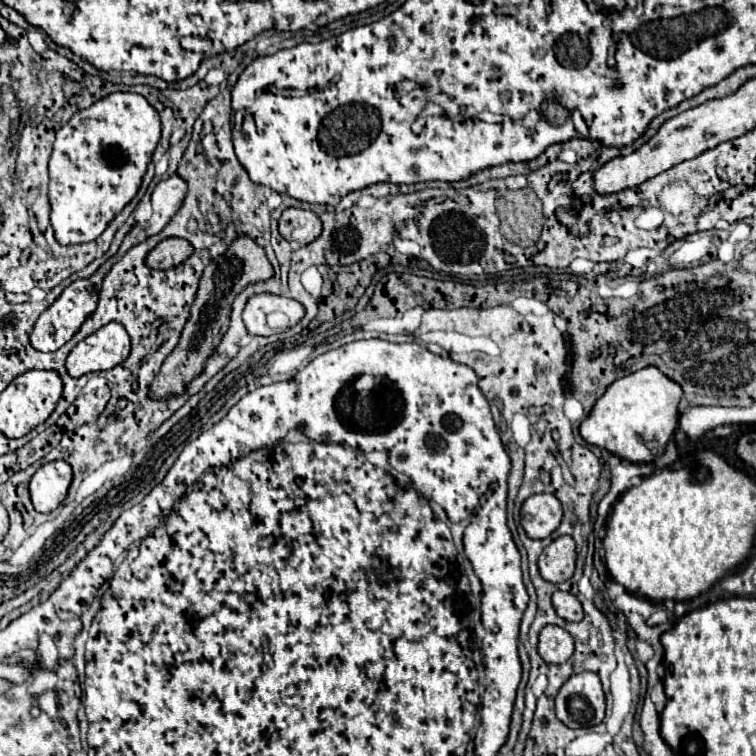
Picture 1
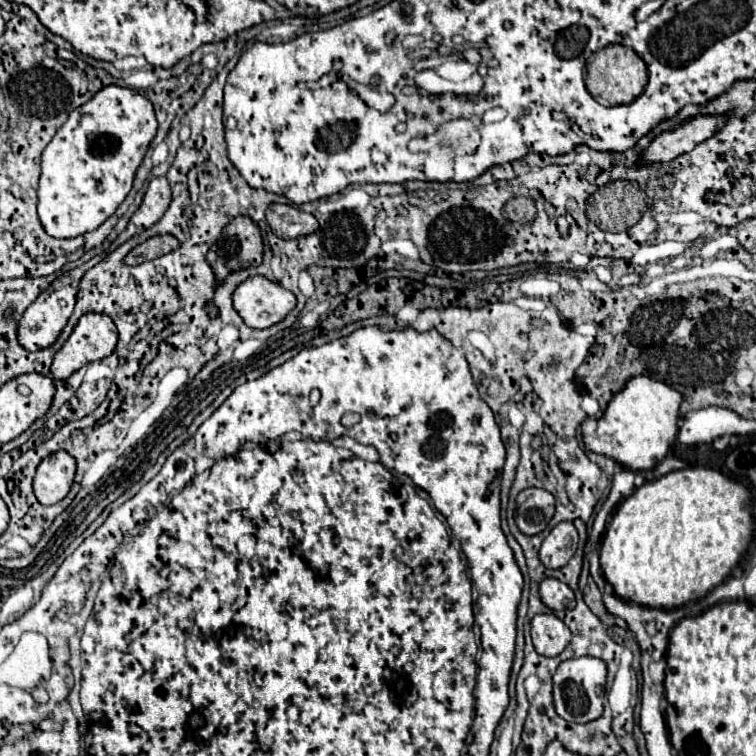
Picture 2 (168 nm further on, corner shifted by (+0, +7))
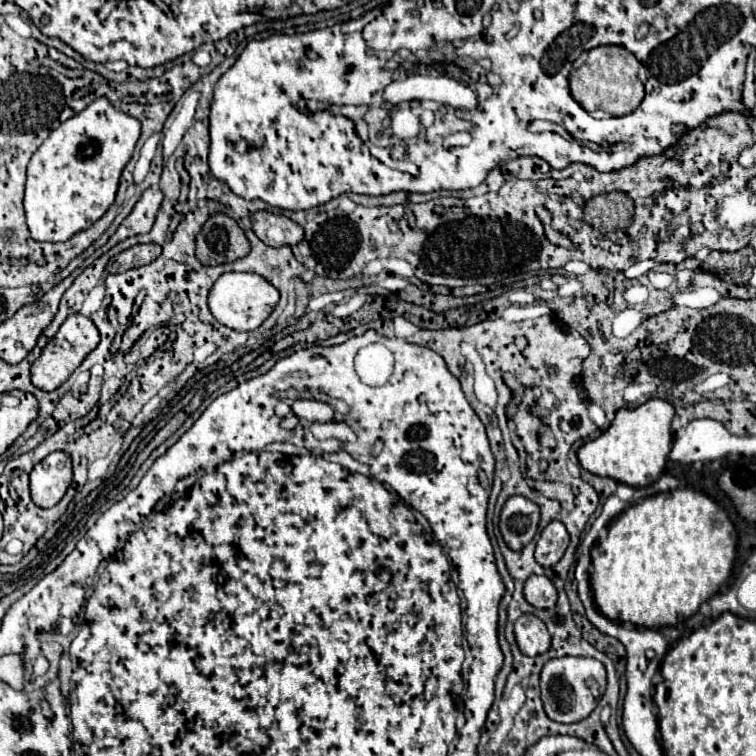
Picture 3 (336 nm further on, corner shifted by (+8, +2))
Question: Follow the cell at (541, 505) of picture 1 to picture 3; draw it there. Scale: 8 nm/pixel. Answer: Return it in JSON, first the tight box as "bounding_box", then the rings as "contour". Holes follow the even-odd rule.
{"bounding_box":[499,496,539,550],"contour":[[[511,496],[505,502],[501,510],[499,530],[511,550],[521,550],[533,540],[539,524],[539,514],[539,506],[525,496]]]}

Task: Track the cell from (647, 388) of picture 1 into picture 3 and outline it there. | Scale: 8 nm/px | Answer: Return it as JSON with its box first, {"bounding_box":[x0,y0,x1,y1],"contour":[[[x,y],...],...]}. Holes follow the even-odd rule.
{"bounding_box":[577,398,673,488],"contour":[[[651,398],[637,408],[619,408],[611,426],[601,436],[585,442],[577,450],[579,464],[597,476],[609,476],[633,488],[655,482],[663,472],[673,446],[673,414],[673,406],[661,398]]]}

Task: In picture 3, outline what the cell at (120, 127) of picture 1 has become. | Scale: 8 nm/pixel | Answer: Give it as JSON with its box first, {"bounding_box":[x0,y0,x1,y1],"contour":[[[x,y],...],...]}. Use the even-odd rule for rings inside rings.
{"bounding_box":[23,98,141,242],"contour":[[[97,98],[83,112],[75,114],[57,130],[53,130],[51,136],[37,148],[27,166],[27,188],[23,204],[31,238],[37,242],[67,242],[71,236],[87,230],[93,222],[97,222],[115,200],[121,172],[133,156],[139,134],[141,122],[129,114],[123,114],[121,110],[115,110],[107,98]]]}

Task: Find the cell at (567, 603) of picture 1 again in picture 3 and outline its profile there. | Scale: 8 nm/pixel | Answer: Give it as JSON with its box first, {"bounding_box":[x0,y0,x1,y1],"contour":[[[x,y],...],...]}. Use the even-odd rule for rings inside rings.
{"bounding_box":[525,576,557,610],"contour":[[[531,576],[525,582],[525,600],[541,610],[549,610],[557,602],[557,590],[547,576]]]}

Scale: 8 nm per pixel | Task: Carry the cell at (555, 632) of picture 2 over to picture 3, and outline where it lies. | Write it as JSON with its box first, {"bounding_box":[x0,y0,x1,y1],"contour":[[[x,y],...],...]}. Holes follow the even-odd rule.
{"bounding_box":[515,614,551,656],"contour":[[[523,614],[515,622],[515,636],[519,650],[527,656],[537,656],[551,648],[551,634],[547,626],[533,614]]]}

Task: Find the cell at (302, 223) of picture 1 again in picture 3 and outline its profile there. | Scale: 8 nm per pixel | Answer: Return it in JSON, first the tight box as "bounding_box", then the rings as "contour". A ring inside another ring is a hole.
{"bounding_box":[251,212,303,246],"contour":[[[255,212],[251,216],[253,232],[267,246],[287,246],[299,244],[303,240],[303,228],[283,214]]]}

